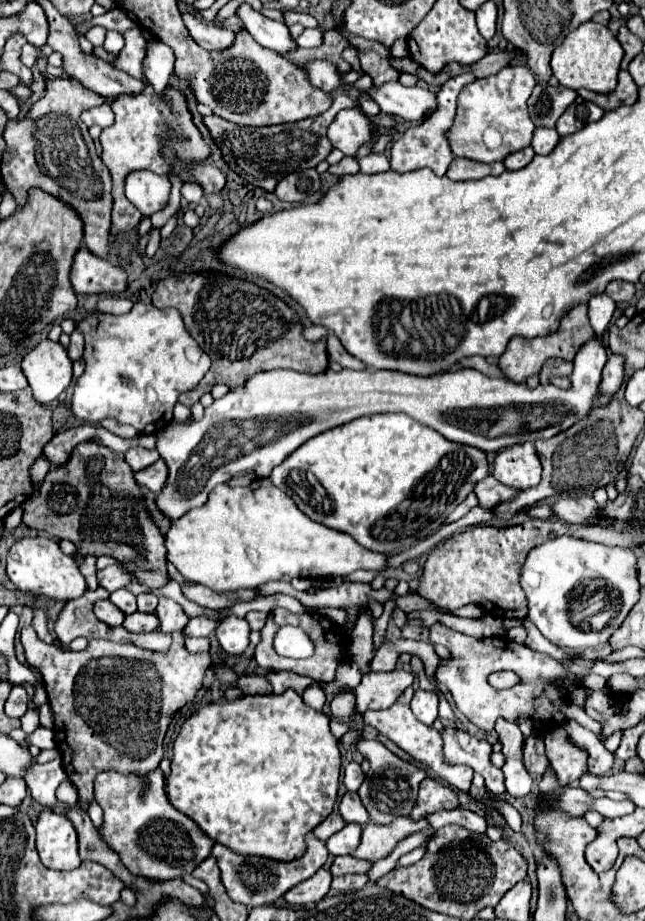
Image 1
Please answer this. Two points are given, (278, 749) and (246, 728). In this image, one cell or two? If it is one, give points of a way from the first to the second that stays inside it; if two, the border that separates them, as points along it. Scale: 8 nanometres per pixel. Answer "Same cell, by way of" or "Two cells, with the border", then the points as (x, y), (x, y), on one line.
Same cell, by way of (262, 736)

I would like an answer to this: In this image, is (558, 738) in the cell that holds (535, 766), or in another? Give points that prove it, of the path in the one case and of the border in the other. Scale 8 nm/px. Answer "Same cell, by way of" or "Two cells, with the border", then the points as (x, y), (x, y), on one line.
Two cells, with the border (544, 736), (545, 753), (547, 754), (548, 766)

